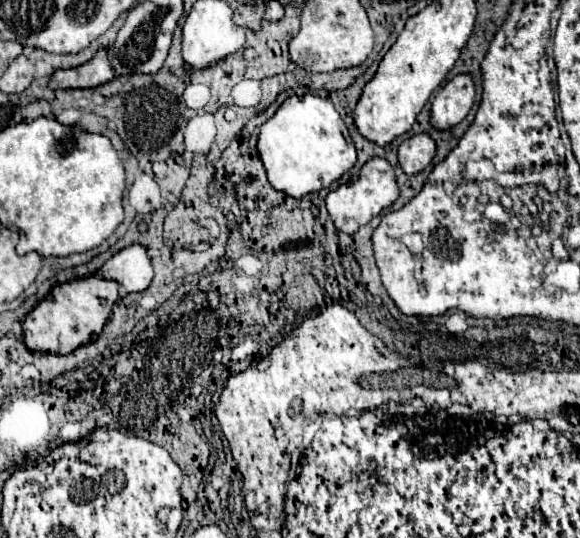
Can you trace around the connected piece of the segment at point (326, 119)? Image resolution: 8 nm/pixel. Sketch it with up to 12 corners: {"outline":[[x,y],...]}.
{"outline":[[287,97],[257,151],[273,189],[303,197],[357,161],[329,99]]}

